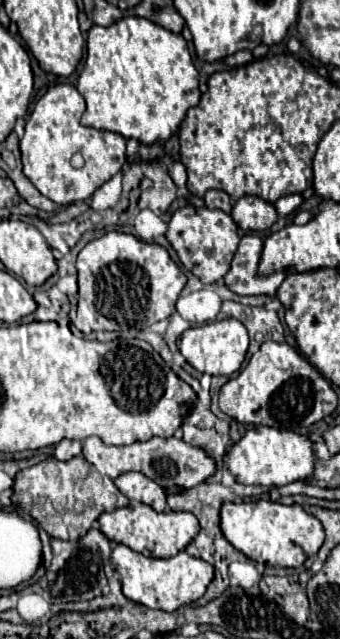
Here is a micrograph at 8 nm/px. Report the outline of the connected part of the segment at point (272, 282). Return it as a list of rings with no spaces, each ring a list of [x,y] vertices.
[[[246,234],[242,236],[238,250],[234,254],[234,260],[230,264],[228,274],[224,276],[226,286],[240,294],[240,296],[274,296],[282,280],[288,276],[286,272],[274,272],[268,278],[266,276],[256,276],[258,262],[260,262],[260,252],[262,252],[262,240],[256,234]]]

